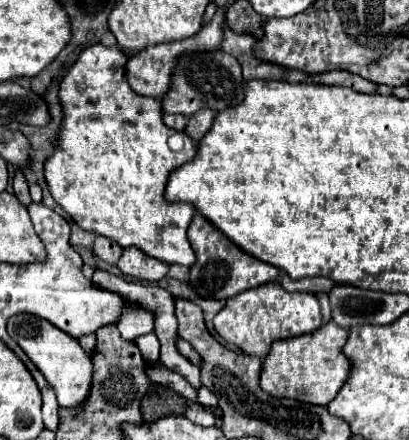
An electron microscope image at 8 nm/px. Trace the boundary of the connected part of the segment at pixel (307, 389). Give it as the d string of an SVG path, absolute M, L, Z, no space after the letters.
M326 323L314 333L272 343L272 349L262 365L262 389L274 397L298 399L312 405L328 405L338 395L352 371L352 361L342 353L346 339L346 329L338 327L336 323Z

